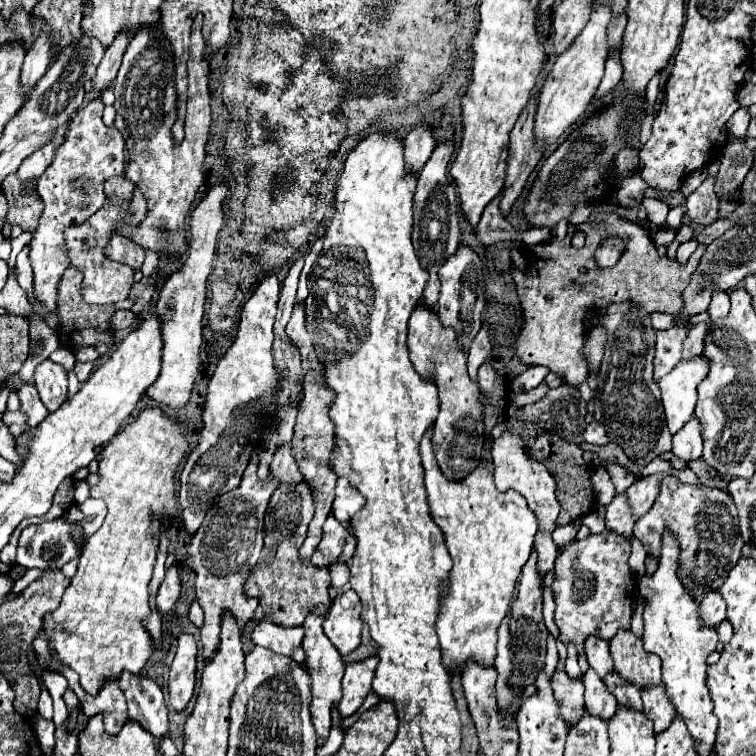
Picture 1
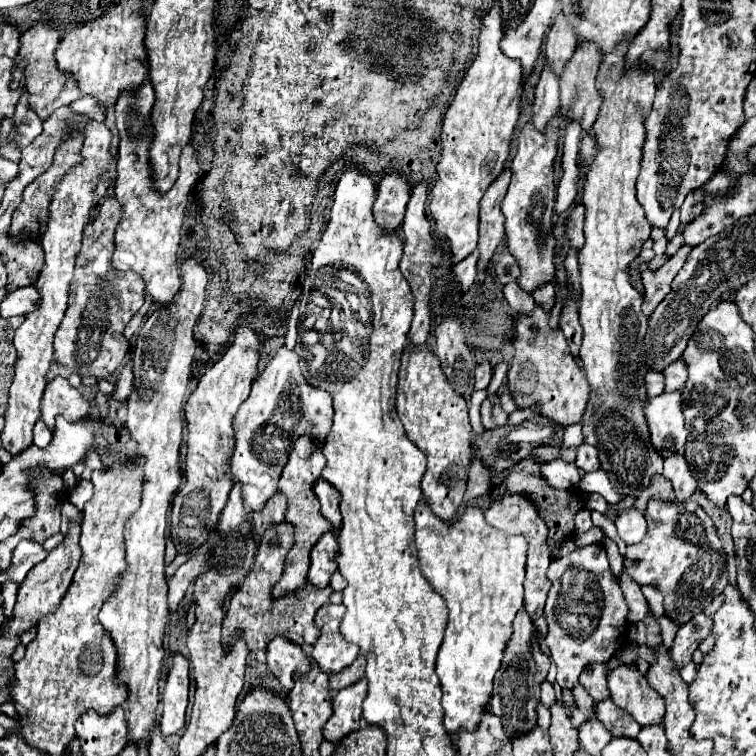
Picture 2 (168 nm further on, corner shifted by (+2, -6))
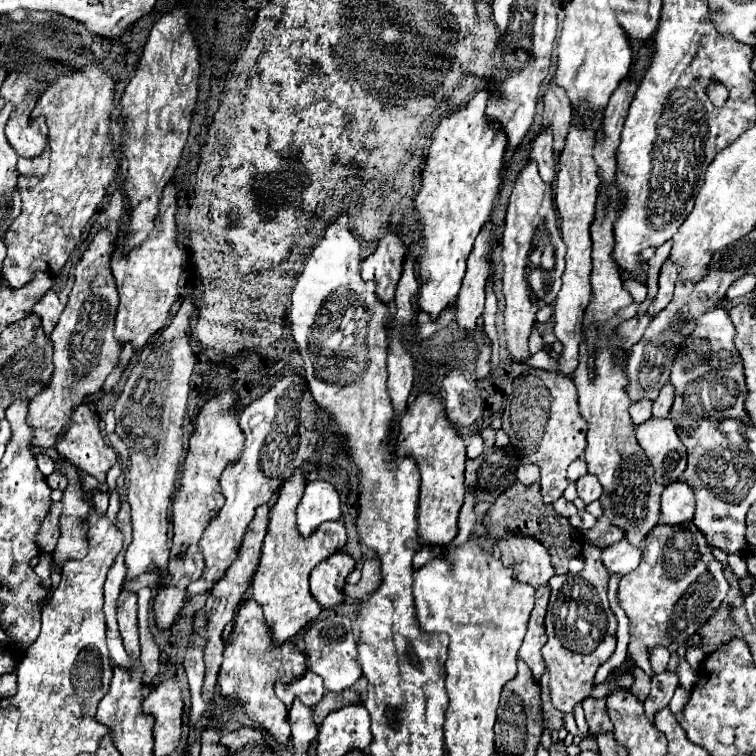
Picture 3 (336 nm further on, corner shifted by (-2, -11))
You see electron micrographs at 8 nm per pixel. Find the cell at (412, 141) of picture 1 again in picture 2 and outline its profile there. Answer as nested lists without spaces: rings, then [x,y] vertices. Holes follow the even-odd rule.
[[[390,171],[380,181],[380,195],[376,199],[376,219],[388,229],[398,229],[404,221],[406,203],[410,199],[410,181],[398,171]]]

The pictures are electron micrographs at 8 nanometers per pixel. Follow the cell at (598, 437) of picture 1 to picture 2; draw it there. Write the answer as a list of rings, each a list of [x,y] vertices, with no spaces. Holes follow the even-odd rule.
[[[582,443],[582,445],[578,447],[576,465],[578,465],[580,469],[584,469],[586,473],[588,473],[588,471],[596,471],[596,469],[600,467],[600,459],[598,459],[596,447],[592,447],[590,443]]]

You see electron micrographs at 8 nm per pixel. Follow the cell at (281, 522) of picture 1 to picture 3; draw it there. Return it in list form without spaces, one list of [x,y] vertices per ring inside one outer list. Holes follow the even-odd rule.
[[[248,600],[240,608],[238,620],[234,624],[234,632],[230,634],[224,646],[224,662],[218,672],[218,692],[226,700],[240,702],[244,714],[250,720],[254,720],[258,728],[274,736],[278,744],[286,746],[290,740],[288,708],[276,698],[274,686],[276,682],[290,684],[302,678],[306,668],[308,666],[304,664],[304,652],[292,640],[282,646],[272,646],[272,640],[268,636],[268,626],[264,624],[262,608],[254,600]]]

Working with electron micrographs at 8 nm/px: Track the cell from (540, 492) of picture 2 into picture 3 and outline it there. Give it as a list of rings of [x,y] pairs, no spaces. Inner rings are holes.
[[[512,484],[508,490],[500,494],[500,498],[488,508],[482,524],[486,526],[486,534],[492,536],[494,540],[500,540],[506,532],[518,532],[522,536],[532,536],[538,542],[542,542],[546,548],[550,548],[552,556],[552,566],[556,574],[566,574],[568,572],[568,562],[576,556],[580,556],[582,546],[584,546],[584,536],[580,530],[576,530],[566,518],[558,516],[552,506],[546,506],[540,500],[540,486],[522,486],[522,484]]]

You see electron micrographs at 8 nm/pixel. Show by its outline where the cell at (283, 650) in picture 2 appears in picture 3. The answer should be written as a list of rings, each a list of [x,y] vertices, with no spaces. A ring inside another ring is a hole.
[[[306,672],[300,680],[296,680],[296,684],[288,684],[288,688],[284,688],[284,684],[278,684],[276,696],[286,704],[286,708],[290,708],[294,700],[300,700],[308,708],[314,708],[324,696],[324,686],[320,676]]]

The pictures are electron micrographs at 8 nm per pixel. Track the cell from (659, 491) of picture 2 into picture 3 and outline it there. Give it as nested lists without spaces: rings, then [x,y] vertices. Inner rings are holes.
[[[600,516],[596,526],[586,534],[586,540],[592,544],[592,546],[598,546],[598,548],[604,548],[608,544],[614,544],[622,538],[622,530],[616,528],[614,524],[610,524],[610,520],[606,520],[606,516]]]

